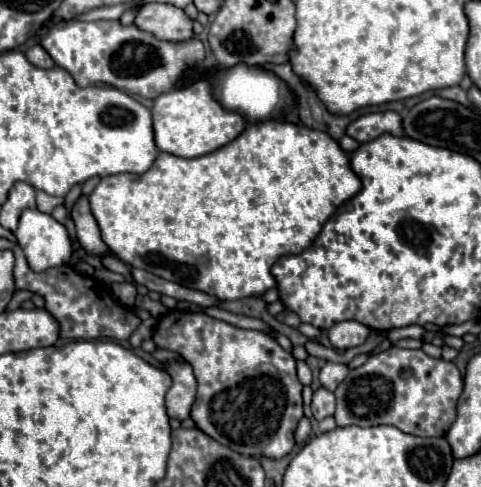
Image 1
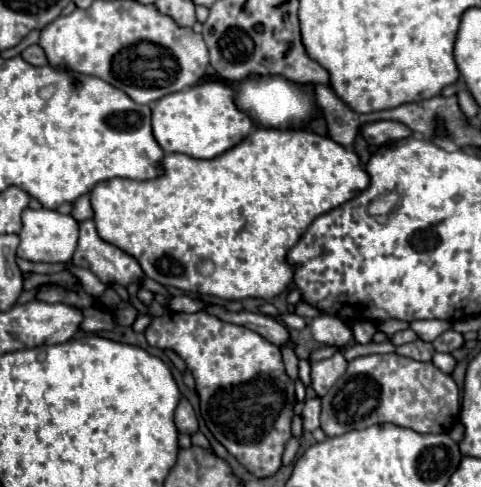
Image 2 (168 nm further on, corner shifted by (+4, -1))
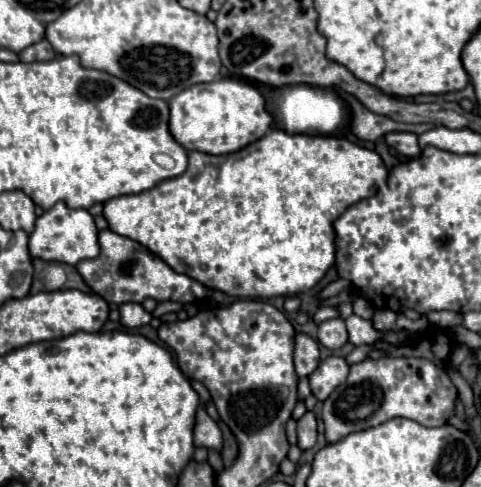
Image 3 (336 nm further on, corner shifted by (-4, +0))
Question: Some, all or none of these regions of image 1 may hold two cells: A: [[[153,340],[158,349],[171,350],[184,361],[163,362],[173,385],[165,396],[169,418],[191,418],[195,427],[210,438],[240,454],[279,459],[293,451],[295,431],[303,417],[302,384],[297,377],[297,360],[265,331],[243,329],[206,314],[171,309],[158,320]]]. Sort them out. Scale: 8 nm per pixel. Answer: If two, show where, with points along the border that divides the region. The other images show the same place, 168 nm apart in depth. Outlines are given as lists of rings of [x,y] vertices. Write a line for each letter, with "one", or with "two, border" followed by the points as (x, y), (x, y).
A: two, border (184, 361), (191, 367), (196, 380), (196, 394), (189, 407), (189, 417)

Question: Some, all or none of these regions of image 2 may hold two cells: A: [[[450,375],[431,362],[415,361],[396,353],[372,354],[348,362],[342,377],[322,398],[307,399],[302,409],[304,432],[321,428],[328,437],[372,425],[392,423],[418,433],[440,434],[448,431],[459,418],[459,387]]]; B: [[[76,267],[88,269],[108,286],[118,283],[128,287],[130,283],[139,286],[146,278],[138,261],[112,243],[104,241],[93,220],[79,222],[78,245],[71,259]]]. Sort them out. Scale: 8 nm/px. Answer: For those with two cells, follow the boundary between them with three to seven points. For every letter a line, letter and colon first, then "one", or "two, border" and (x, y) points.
A: two, border (320, 398), (319, 413), (320, 427)
B: one

